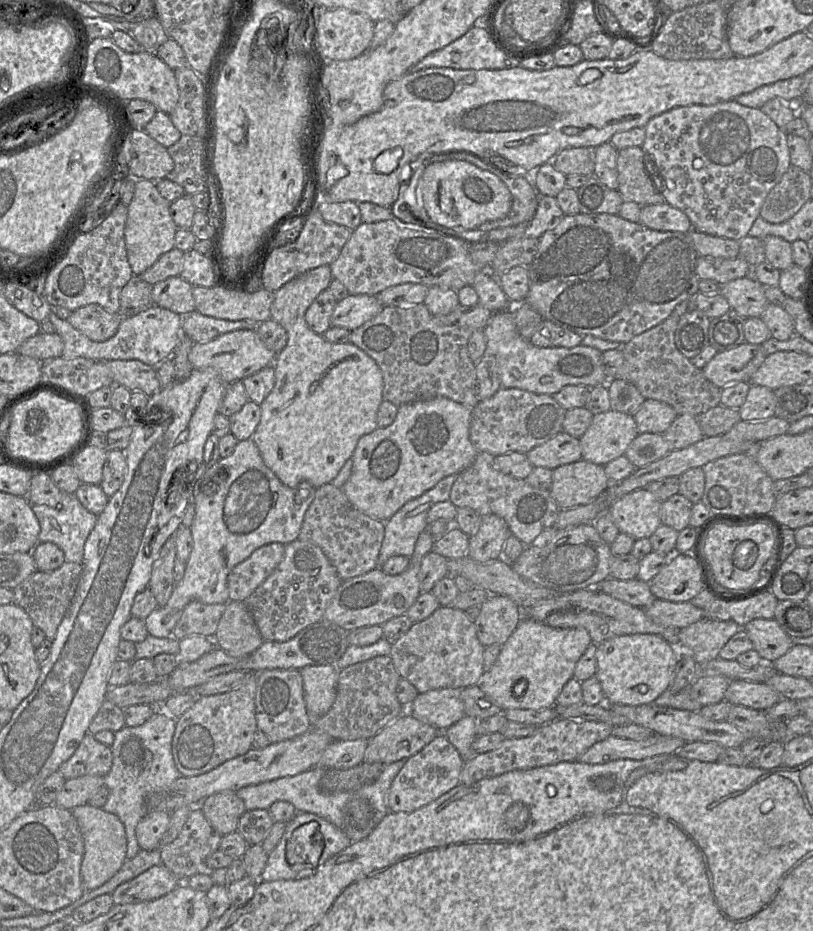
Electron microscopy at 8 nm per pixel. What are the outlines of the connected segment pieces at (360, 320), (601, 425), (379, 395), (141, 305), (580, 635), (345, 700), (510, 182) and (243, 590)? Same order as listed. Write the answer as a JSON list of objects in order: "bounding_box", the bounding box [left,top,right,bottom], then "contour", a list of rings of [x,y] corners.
[{"bounding_box":[331,295,383,331],"contour":[[[349,295],[337,303],[331,326],[353,331],[378,315],[383,308],[376,296]]]},{"bounding_box":[579,410,638,466],"contour":[[[615,410],[596,414],[587,431],[579,438],[582,459],[604,466],[624,455],[638,434],[633,415]]]},{"bounding_box":[252,265,383,488],"contour":[[[322,265],[292,279],[275,292],[271,319],[287,332],[286,347],[273,362],[276,382],[261,406],[261,419],[252,436],[267,467],[283,484],[296,488],[306,481],[315,488],[331,483],[354,454],[360,438],[378,428],[378,410],[383,401],[383,374],[374,359],[352,343],[331,343],[308,326],[305,314],[333,280],[330,265]]]},{"bounding_box":[119,275,152,317],"contour":[[[133,275],[120,293],[119,313],[123,317],[131,317],[152,307],[152,286],[139,276]]]},{"bounding_box":[477,617,592,710],"contour":[[[523,617],[515,631],[502,645],[501,652],[493,664],[486,670],[477,685],[503,710],[532,709],[540,710],[554,707],[564,685],[574,677],[577,661],[592,644],[588,631],[583,627],[554,628]]]},{"bounding_box":[312,656,406,741],"contour":[[[377,656],[339,670],[335,702],[325,715],[318,720],[314,720],[312,728],[329,734],[335,741],[372,738],[406,711],[396,694],[396,688],[400,679],[401,677],[390,656]]]},{"bounding_box":[476,160,539,232],"contour":[[[481,160],[476,166],[495,174],[506,185],[512,197],[511,209],[505,218],[485,222],[477,229],[488,232],[496,228],[517,226],[532,219],[537,209],[539,193],[523,175],[507,175],[493,167],[487,160]]]},{"bounding_box":[227,543,285,602],"contour":[[[269,543],[256,549],[228,574],[227,585],[231,601],[244,602],[282,561],[285,544]]]}]

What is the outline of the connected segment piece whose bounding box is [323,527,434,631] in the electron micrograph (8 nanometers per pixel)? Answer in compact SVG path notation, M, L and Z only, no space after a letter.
M428 527L420 533L409 566L402 573L389 575L377 567L363 575L344 580L326 608L323 619L351 631L365 626L383 625L394 617L404 615L421 594L421 562L432 551L433 545L434 540Z

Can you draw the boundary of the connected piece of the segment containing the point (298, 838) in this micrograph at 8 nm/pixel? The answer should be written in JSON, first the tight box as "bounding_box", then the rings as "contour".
{"bounding_box":[286,822,324,869],"contour":[[[309,822],[293,832],[286,845],[286,858],[291,864],[312,864],[312,867],[317,869],[324,847],[319,824]]]}

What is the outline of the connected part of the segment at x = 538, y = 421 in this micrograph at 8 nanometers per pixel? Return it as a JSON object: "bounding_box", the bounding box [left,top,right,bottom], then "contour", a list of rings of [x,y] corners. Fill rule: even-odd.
{"bounding_box":[470,387,566,456],"contour":[[[501,387],[471,409],[470,440],[478,452],[493,456],[509,452],[526,454],[562,431],[566,411],[552,395]]]}

